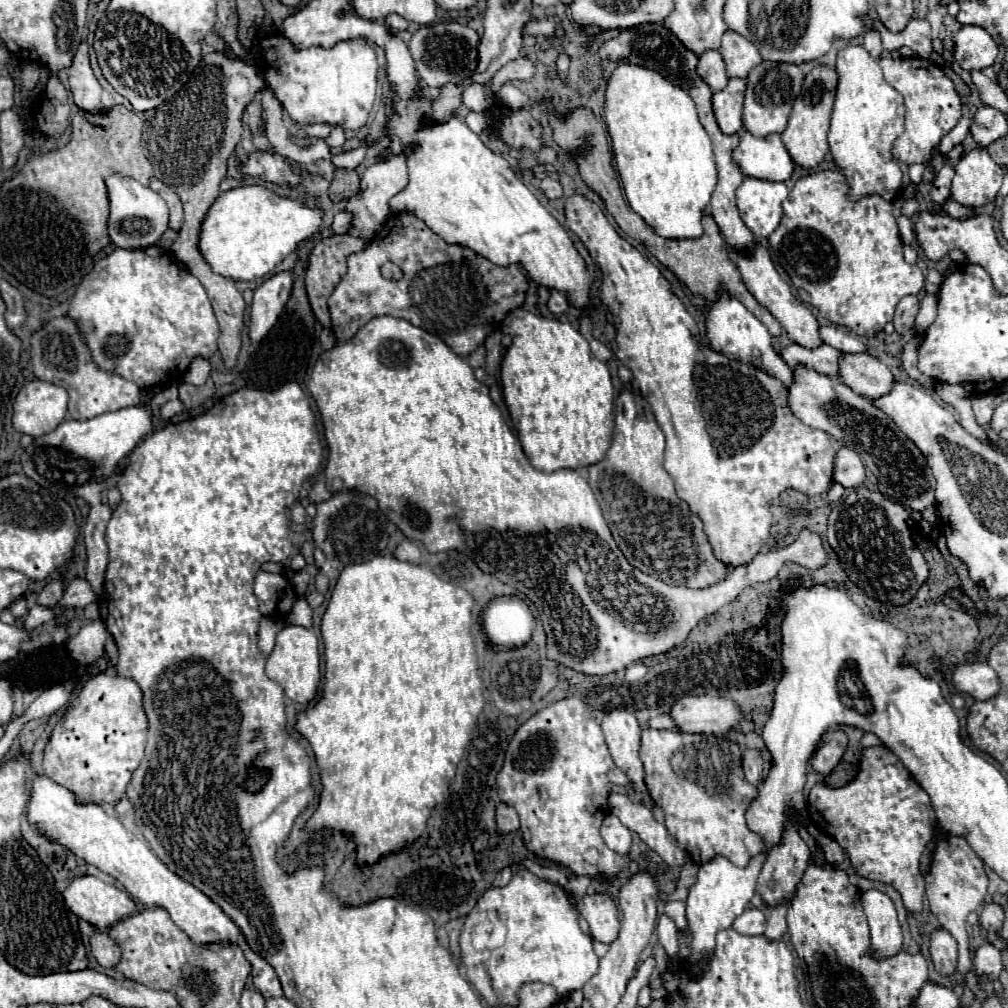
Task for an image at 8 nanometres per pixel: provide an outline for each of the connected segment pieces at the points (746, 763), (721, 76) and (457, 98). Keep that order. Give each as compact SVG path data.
M745 748L743 752L743 770L745 770L745 778L749 782L761 782L765 776L765 760L761 756L759 750L755 748Z
M707 50L707 52L703 52L699 56L697 72L711 86L713 92L723 90L727 86L727 82L729 82L725 62L723 62L723 58L721 58L721 54L717 50Z
M443 86L441 96L433 102L433 118L445 122L451 114L457 114L457 108L461 106L461 92L463 86Z

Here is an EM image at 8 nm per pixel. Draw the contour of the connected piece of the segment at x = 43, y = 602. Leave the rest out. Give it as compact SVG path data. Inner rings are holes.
M55 580L55 582L49 582L37 596L37 604L39 606L47 606L47 608L53 608L63 596L63 582Z

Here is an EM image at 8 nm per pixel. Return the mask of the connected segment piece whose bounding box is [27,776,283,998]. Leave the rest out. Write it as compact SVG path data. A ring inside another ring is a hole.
M35 776L33 778L33 792L27 806L27 814L39 830L45 834L51 834L51 838L59 838L63 846L71 846L79 858L83 858L87 864L97 866L99 870L111 874L119 884L125 886L125 890L141 904L145 906L161 906L171 914L171 920L195 942L195 944L235 944L243 950L247 962L251 964L251 978L255 988L265 998L283 996L279 978L273 970L273 966L255 954L243 936L243 932L237 928L237 924L199 888L189 884L187 880L179 878L173 870L169 870L157 854L149 848L143 836L129 832L117 818L105 814L105 810L99 804L93 802L77 802L75 794L55 782L47 776Z

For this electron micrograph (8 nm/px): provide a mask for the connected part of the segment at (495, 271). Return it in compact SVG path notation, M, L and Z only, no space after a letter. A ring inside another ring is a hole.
M397 212L391 216L391 224L387 222L385 228L367 242L365 250L351 254L347 258L349 270L341 278L339 286L329 298L329 314L333 320L333 334L339 344L351 340L361 326L365 326L375 316L395 316L411 322L417 328L431 332L433 336L441 338L455 354L467 356L475 346L483 344L489 332L499 328L501 320L509 310L515 310L523 304L525 292L529 288L529 280L521 264L511 264L509 268L501 268L487 258L475 254L471 248L447 244L439 238L427 224L411 212ZM383 262L395 262L403 270L401 280L387 280L381 276L379 268Z

